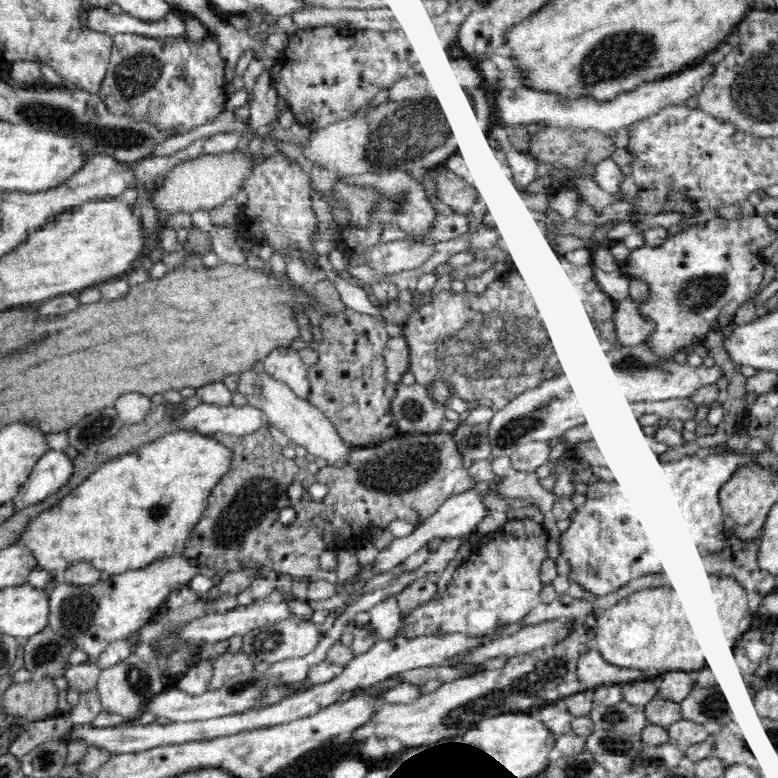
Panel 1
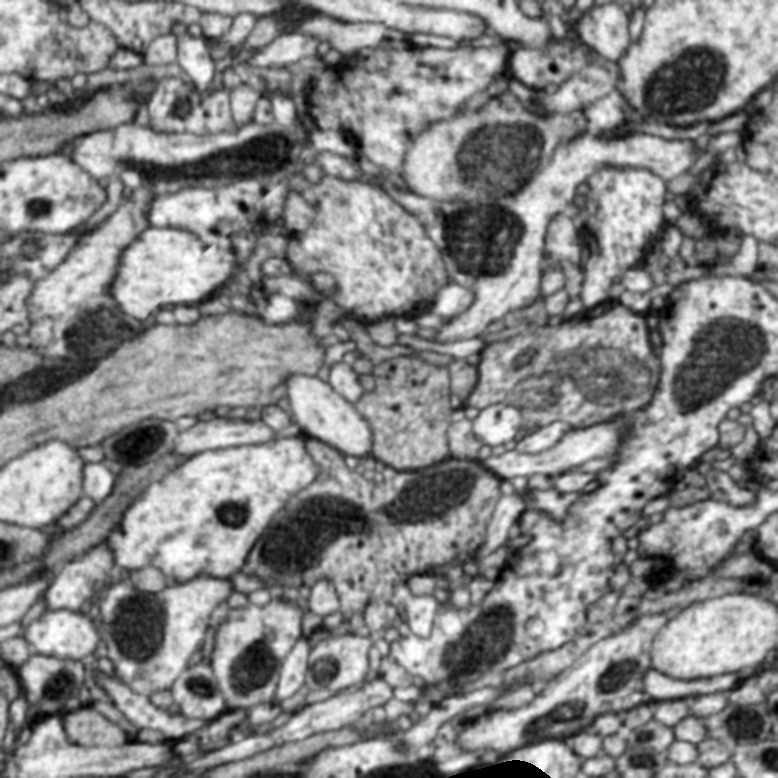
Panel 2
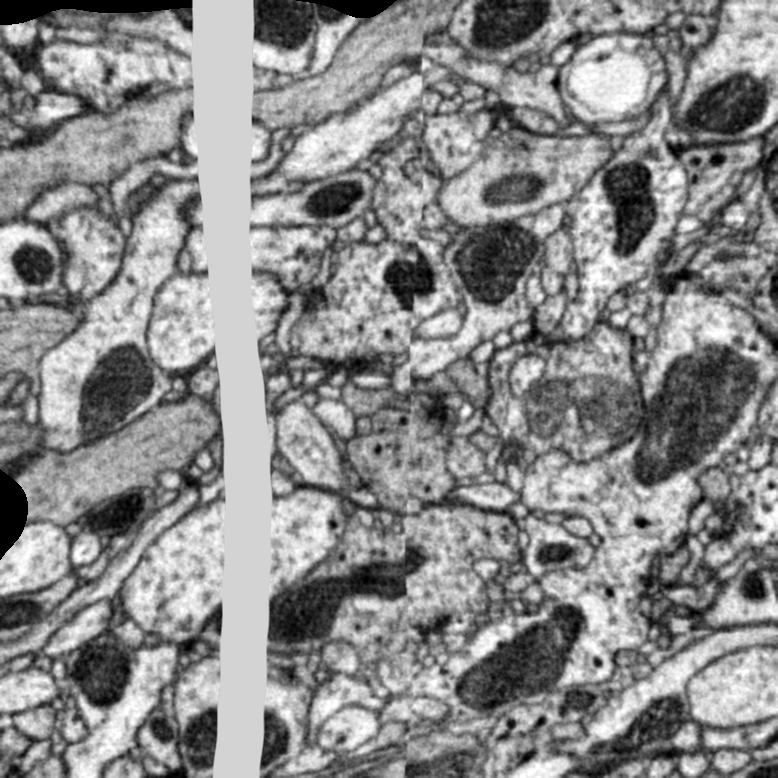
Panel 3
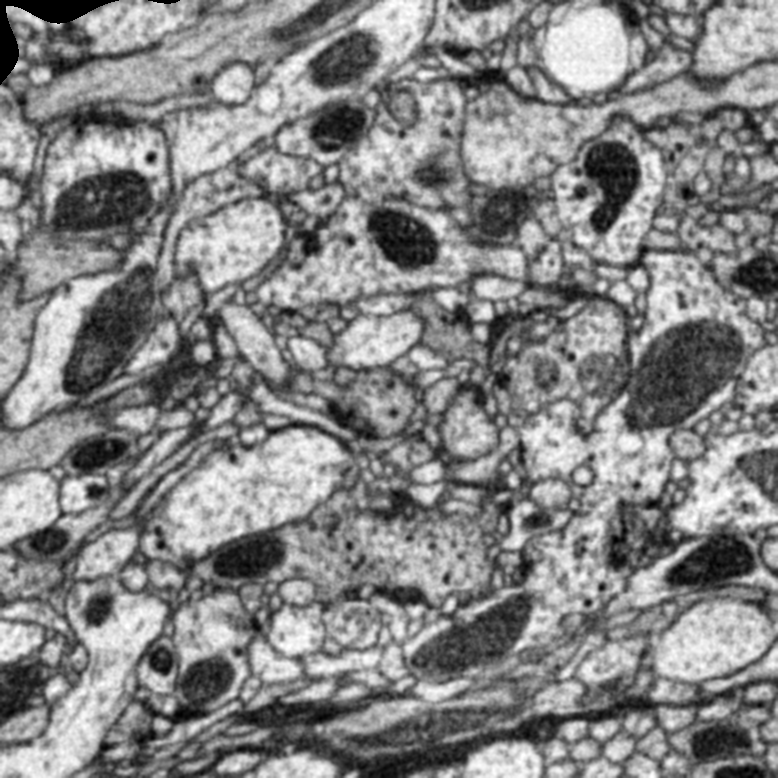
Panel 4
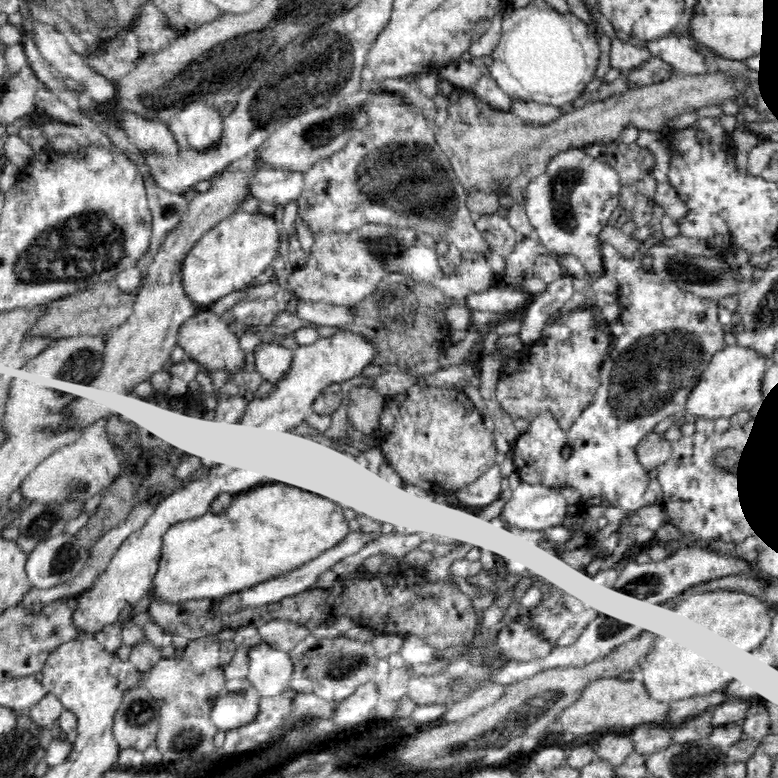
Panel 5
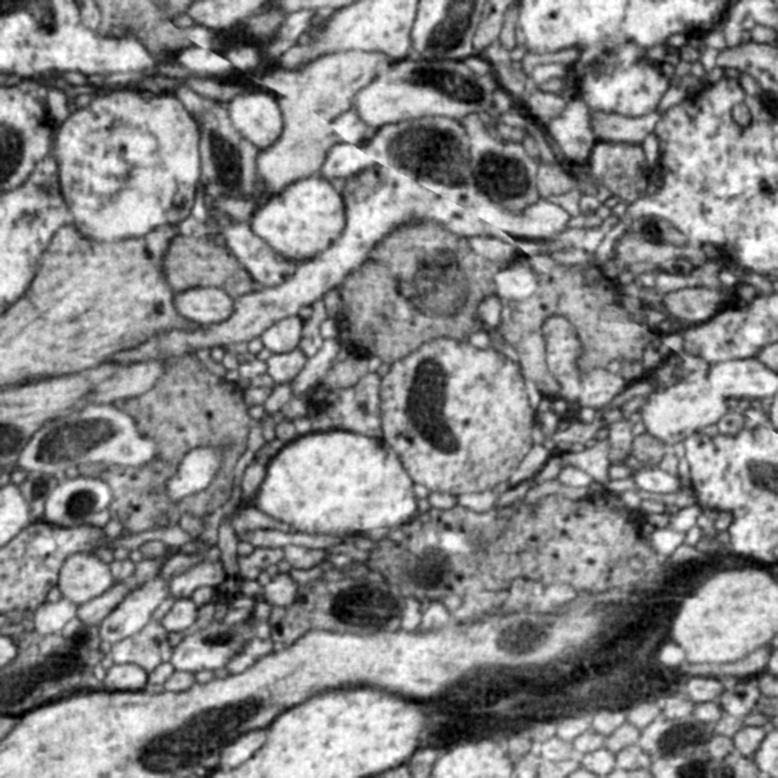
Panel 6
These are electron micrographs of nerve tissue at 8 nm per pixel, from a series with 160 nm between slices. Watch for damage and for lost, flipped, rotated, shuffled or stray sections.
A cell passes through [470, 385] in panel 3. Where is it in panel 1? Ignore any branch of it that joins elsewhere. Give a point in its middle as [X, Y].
[397, 352]

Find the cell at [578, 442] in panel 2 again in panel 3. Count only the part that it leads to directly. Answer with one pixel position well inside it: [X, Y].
[492, 496]

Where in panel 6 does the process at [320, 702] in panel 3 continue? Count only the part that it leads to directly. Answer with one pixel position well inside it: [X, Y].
[281, 590]

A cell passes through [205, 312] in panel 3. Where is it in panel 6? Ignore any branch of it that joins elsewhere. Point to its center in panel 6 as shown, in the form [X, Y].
[307, 219]

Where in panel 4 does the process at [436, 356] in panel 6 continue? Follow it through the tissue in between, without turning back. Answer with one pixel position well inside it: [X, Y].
[467, 433]

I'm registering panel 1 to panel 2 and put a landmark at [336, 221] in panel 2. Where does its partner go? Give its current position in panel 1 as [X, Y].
[272, 190]

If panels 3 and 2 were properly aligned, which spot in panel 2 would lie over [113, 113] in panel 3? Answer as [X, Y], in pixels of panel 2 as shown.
[139, 63]

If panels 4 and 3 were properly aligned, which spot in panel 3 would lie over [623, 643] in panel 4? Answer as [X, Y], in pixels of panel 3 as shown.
[659, 679]

